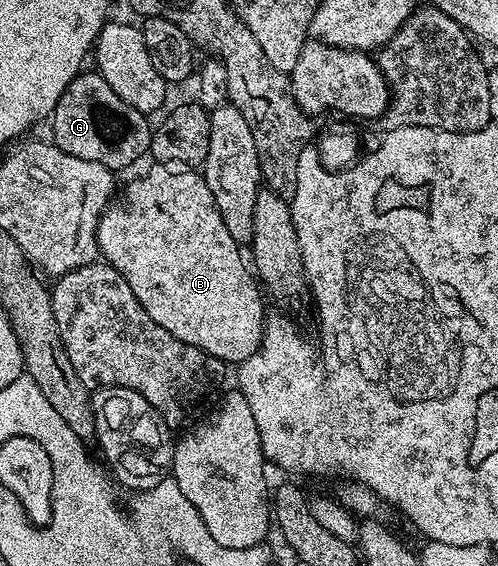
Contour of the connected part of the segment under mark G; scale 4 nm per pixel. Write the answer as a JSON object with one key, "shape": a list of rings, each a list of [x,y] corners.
{"shape":[[[98,72],[87,73],[78,74],[69,88],[61,92],[61,100],[57,100],[55,113],[49,118],[51,130],[55,133],[53,142],[69,152],[69,156],[77,156],[93,164],[105,164],[105,168],[120,172],[150,151],[153,126],[147,123],[150,122],[148,115],[125,104],[125,100],[109,88]]]}

